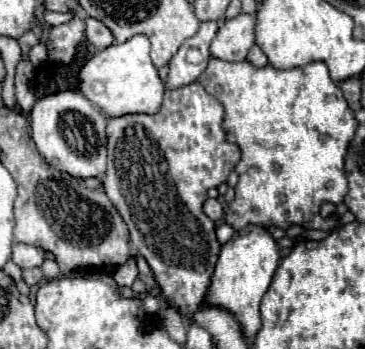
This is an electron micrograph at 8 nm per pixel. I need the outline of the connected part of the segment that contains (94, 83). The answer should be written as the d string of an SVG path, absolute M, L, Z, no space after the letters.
M142 34L130 38L124 44L112 44L94 52L78 72L78 90L86 100L98 106L108 118L126 114L156 114L164 98L164 82L158 78L158 70L150 60L150 40Z

